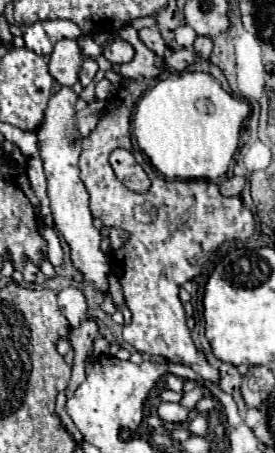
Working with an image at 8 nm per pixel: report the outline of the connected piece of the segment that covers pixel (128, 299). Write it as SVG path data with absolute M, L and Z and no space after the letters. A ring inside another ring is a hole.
M129 81L111 97L111 101L107 101L107 109L99 125L91 131L89 137L81 141L81 181L89 191L89 205L93 217L99 217L109 227L125 229L131 235L129 241L121 249L117 249L111 259L111 267L117 273L125 293L125 303L133 313L131 323L123 327L123 339L141 353L165 357L173 363L197 369L199 355L191 339L191 331L187 327L185 309L179 299L179 287L201 273L203 263L221 243L249 239L255 229L255 219L251 211L243 205L241 197L223 197L215 183L167 183L153 169L149 159L141 151L133 149L129 135L131 113L135 101L145 89L147 85ZM117 147L135 153L137 163L151 177L153 185L149 193L133 193L115 177L109 165L109 155Z

